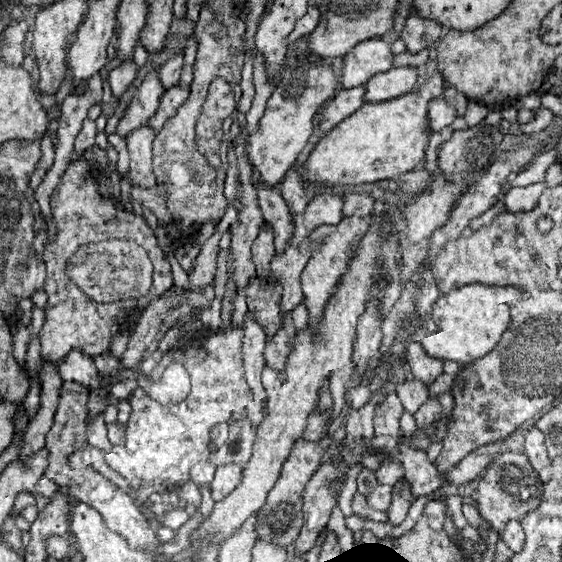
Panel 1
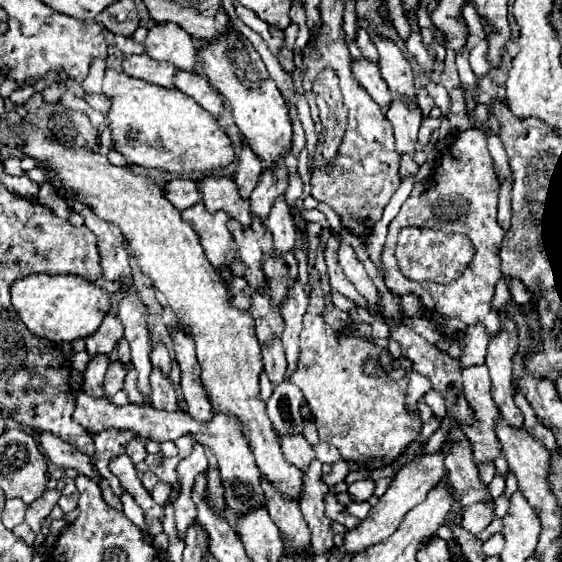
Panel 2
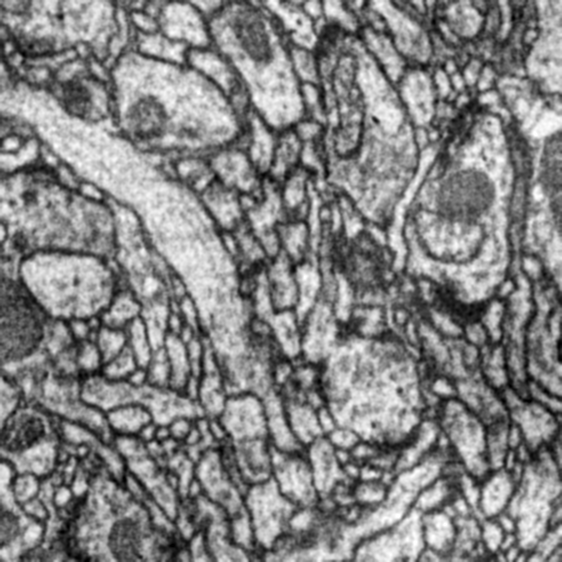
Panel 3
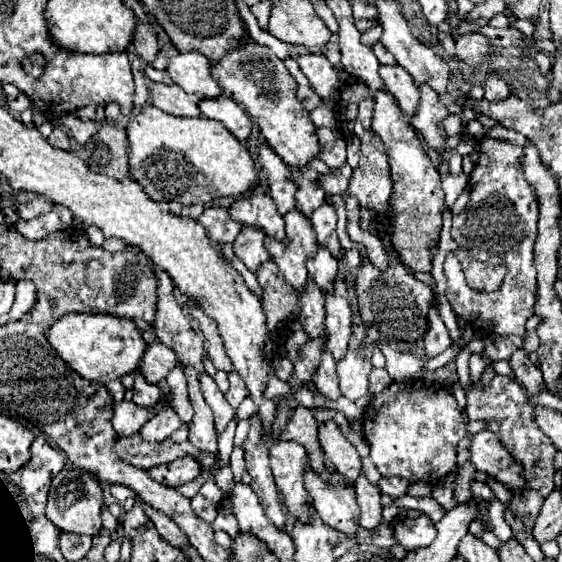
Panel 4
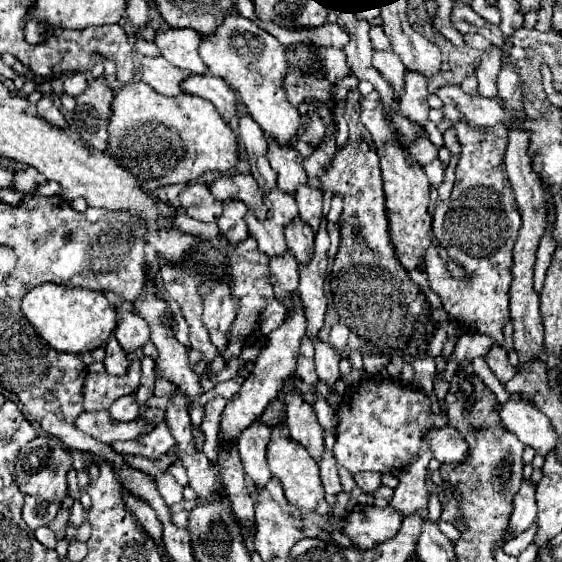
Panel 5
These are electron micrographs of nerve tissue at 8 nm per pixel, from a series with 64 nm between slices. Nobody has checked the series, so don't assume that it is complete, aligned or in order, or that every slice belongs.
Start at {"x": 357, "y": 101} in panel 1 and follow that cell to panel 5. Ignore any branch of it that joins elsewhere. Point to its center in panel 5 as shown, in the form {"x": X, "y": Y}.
{"x": 214, "y": 89}

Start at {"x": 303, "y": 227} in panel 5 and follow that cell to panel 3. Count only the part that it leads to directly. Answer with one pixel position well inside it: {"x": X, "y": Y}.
{"x": 294, "y": 236}

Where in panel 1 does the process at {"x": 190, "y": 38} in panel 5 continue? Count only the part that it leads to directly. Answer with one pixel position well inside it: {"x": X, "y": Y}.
{"x": 372, "y": 57}

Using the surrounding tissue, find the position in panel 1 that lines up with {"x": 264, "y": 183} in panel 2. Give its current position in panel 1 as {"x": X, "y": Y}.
{"x": 281, "y": 196}

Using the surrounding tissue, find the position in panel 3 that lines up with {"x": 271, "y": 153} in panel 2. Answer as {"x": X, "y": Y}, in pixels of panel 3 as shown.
{"x": 287, "y": 136}

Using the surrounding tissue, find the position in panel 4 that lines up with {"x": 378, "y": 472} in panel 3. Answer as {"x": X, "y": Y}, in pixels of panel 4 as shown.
{"x": 424, "y": 512}

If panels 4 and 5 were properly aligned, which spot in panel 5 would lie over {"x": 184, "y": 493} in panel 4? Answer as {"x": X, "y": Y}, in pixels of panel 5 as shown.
{"x": 150, "y": 471}

